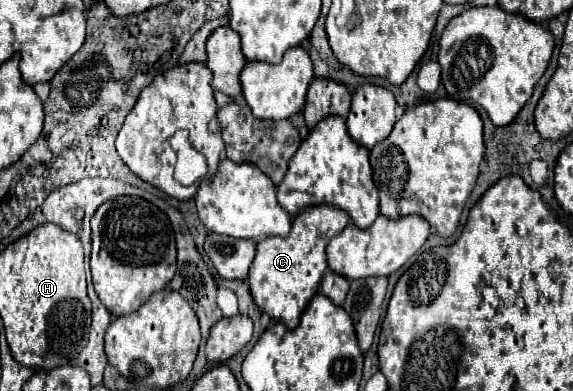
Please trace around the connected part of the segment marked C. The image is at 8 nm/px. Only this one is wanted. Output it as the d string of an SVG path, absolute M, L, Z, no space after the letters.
M312 206L304 212L300 212L294 222L292 230L286 238L264 238L256 246L256 258L252 262L250 274L248 274L248 284L250 284L250 294L256 302L256 306L266 312L272 320L282 322L286 328L296 328L300 322L300 316L312 296L318 292L318 284L328 268L326 264L326 246L332 236L340 234L342 228L350 218L346 216L344 210L332 208L332 206Z

